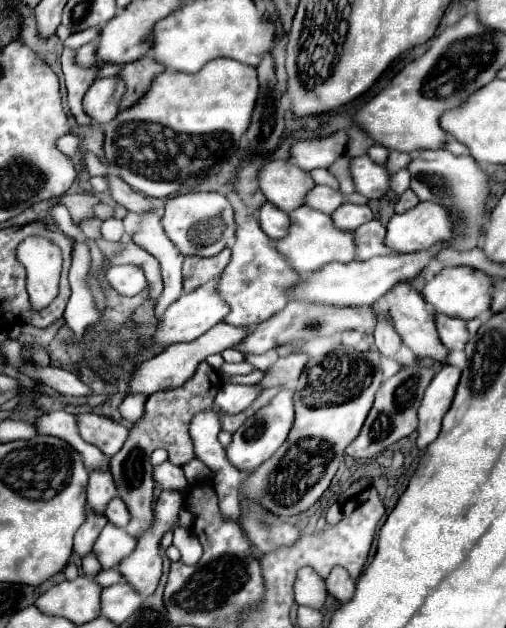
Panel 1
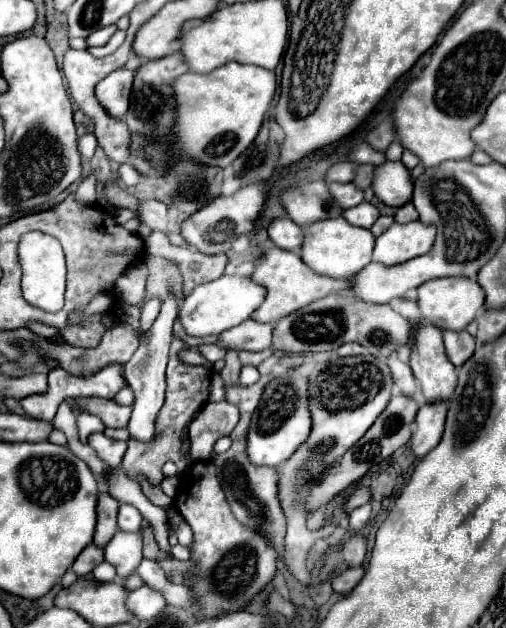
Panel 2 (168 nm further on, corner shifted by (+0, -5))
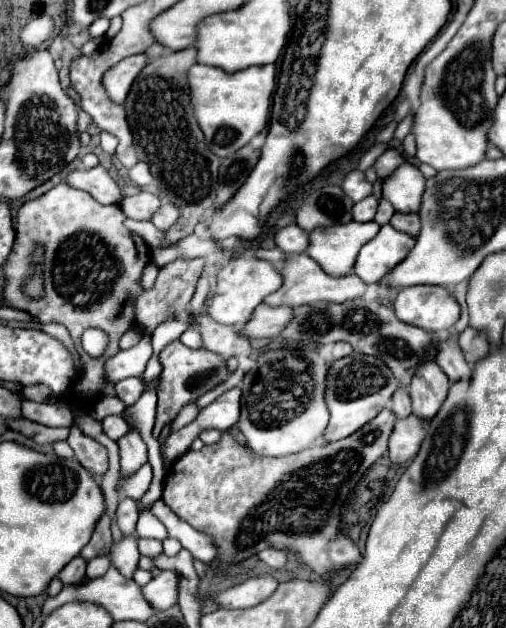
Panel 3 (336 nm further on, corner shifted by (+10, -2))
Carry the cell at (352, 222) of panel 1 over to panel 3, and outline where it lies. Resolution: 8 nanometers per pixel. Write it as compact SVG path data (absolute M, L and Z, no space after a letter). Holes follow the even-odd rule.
M367 197L367 199L363 199L363 201L359 201L359 203L355 203L355 207L353 207L353 219L355 221L373 221L373 217L375 217L375 213L377 213L377 199L375 197Z

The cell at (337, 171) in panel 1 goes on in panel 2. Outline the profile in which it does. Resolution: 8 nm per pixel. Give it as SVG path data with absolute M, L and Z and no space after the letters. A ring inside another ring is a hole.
M357 166L355 178L351 180L351 184L355 184L361 190L367 190L371 184L371 176L373 176L373 166Z

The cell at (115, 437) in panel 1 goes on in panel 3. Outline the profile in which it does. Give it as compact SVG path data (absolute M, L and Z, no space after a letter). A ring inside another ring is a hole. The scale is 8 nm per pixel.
M71 425L71 435L69 435L67 443L75 451L75 459L85 469L89 469L97 479L105 475L105 471L107 471L109 465L107 465L107 451L105 451L103 445L99 445L91 437L83 435L77 425Z

